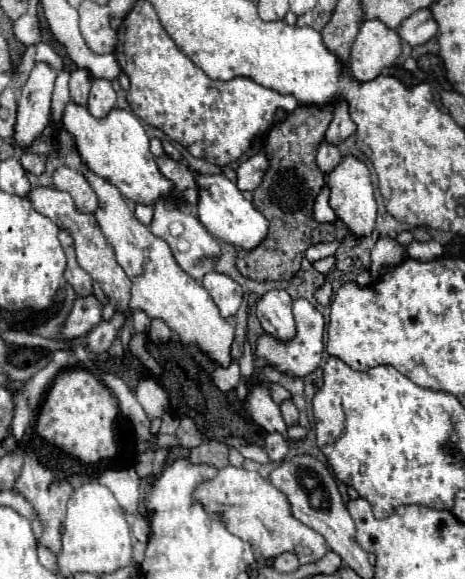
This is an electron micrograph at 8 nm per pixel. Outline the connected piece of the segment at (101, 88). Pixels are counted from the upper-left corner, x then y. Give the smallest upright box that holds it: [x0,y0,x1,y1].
[88,79,116,117]

